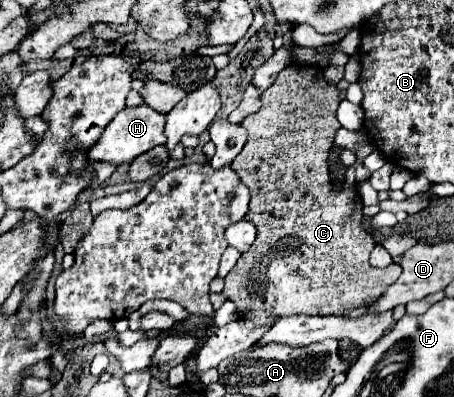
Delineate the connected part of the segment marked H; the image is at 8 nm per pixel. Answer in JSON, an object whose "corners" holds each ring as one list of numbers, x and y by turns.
{"corners":[[142,104,136,108,124,108,122,112,118,112,112,122,104,128,104,132,100,134,100,138,88,148,86,158,90,164,96,162,108,162,114,166,120,166,124,162,132,162,136,156,152,150,158,144,166,142,166,134,164,134,164,124,166,124,166,116,152,110,150,106]]}

